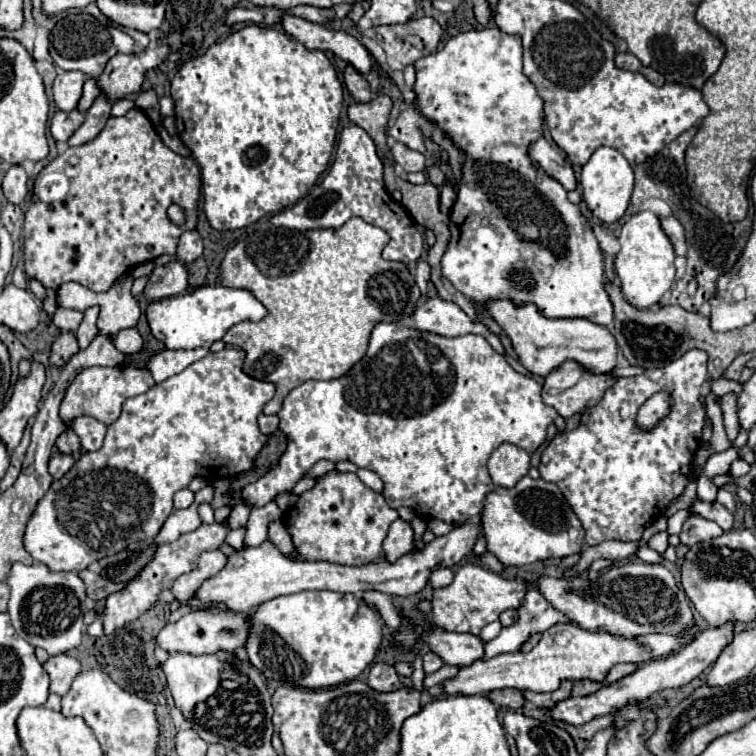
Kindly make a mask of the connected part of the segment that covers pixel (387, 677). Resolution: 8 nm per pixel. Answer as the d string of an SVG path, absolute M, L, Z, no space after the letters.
M376 663L372 669L370 669L370 675L368 675L368 685L374 689L374 691L396 691L402 687L400 683L400 675L396 673L396 669L392 665L386 665L386 663Z

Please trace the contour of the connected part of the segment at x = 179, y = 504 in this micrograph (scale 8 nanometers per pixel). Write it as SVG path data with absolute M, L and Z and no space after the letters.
M180 489L174 495L174 509L186 509L192 505L192 501L194 501L194 493L190 489Z

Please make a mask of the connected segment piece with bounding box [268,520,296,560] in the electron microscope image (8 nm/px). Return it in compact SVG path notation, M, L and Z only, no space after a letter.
M281 520L271 522L268 528L268 540L274 543L284 556L295 560L296 551L294 551L294 544L285 527Z

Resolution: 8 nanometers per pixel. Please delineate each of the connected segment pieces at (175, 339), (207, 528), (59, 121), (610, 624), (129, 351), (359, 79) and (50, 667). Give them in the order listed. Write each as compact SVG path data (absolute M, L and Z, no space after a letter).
M224 285L198 287L192 293L182 293L154 301L146 309L146 317L152 329L152 335L160 339L166 349L196 349L210 347L214 341L220 341L224 333L240 321L260 321L266 317L266 307L254 297L252 291L234 289Z
M212 523L212 525L200 525L196 531L182 535L180 539L176 539L174 543L164 543L156 547L154 557L148 561L148 565L118 593L108 595L106 599L106 609L102 613L102 623L104 623L104 631L106 635L114 633L118 627L136 621L142 613L146 613L148 609L152 609L158 601L158 595L162 589L170 589L174 585L174 579L178 579L184 573L190 573L196 563L198 563L198 555L202 551L208 549L218 549L224 539L226 539L228 529L222 523Z
M74 109L74 111L56 111L56 115L52 117L50 123L50 133L56 141L68 141L72 137L72 133L84 123L84 115Z
M628 563L612 567L608 573L600 575L596 583L586 577L540 577L536 583L538 591L552 603L552 607L584 631L604 631L618 635L620 639L638 639L638 635L650 633L680 635L686 627L694 627L696 623L690 599L682 587L678 587L674 575L660 563Z
M124 329L124 337L114 337L114 343L124 355L134 355L144 349L144 339L138 329Z
M346 67L344 69L344 83L346 83L346 87L348 87L348 91L352 93L352 97L356 99L356 101L360 101L360 103L368 103L370 101L370 85L368 85L368 81L364 79L364 75L362 73L358 73L354 67Z
M62 653L48 657L48 661L42 665L50 677L50 693L64 695L70 689L70 683L76 679L76 675L82 671L80 661Z

